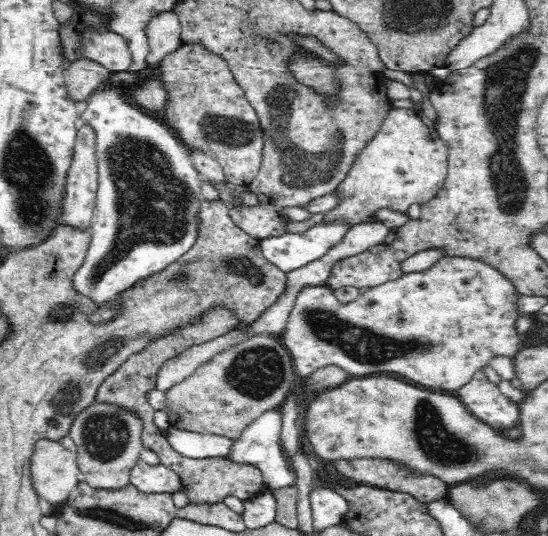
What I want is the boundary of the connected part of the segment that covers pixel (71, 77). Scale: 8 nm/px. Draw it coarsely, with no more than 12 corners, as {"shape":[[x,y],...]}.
{"shape":[[88,58],[63,72],[70,99],[86,101],[109,77]]}

